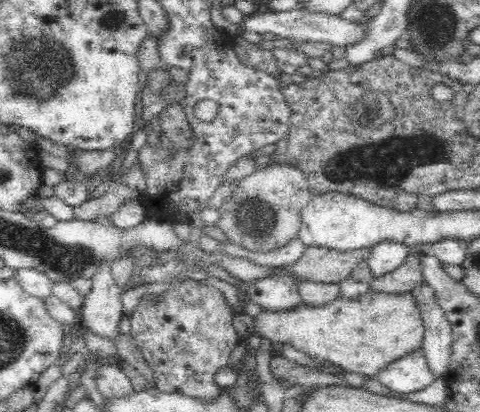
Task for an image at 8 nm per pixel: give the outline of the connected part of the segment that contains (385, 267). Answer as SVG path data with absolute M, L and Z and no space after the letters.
M383 240L371 247L371 254L366 259L372 269L372 278L398 268L408 258L409 249L408 245L392 240Z

